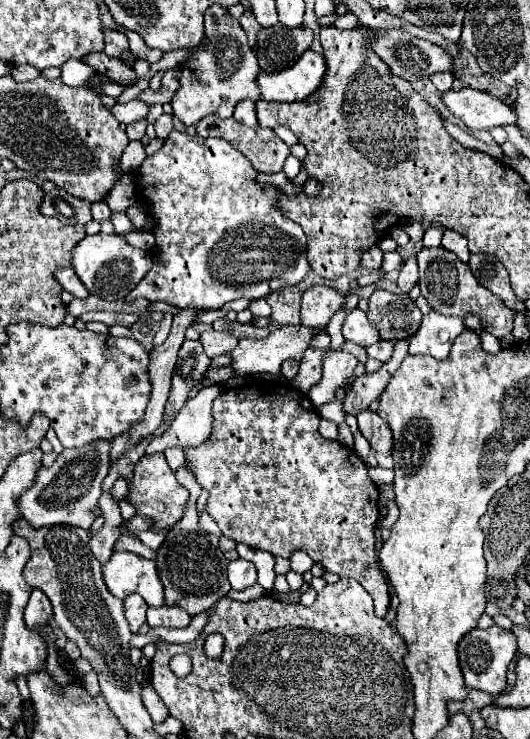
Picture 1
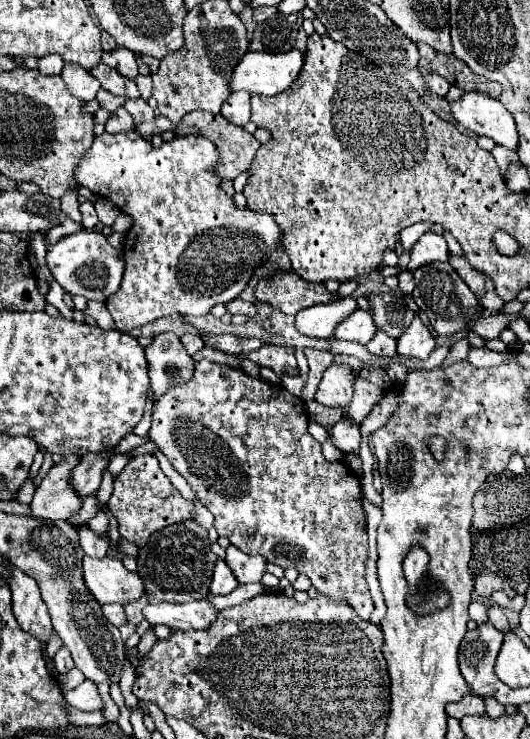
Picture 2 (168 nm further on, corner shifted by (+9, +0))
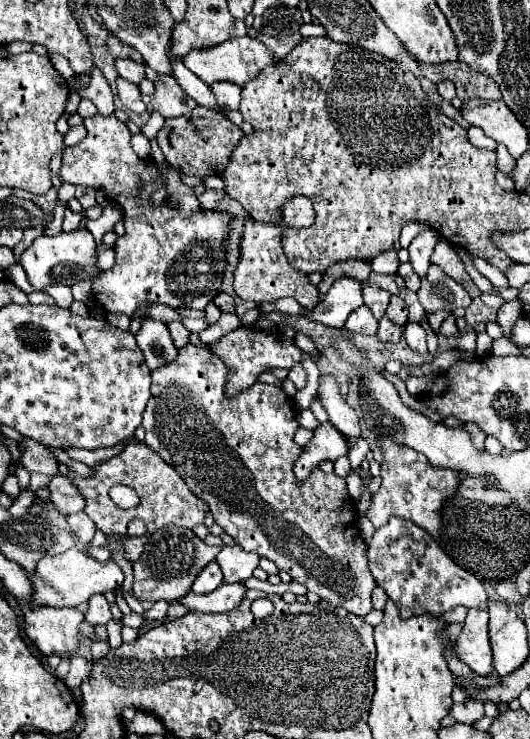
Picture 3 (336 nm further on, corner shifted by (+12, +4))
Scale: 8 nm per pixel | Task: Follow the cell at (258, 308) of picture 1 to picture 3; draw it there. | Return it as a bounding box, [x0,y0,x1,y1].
[214,293,236,313]

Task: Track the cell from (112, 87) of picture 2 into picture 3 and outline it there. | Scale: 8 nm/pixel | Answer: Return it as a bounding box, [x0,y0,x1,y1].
[116,77,146,113]

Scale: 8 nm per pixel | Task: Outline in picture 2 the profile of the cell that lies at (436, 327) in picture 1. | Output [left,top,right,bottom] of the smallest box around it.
[397,315,435,359]

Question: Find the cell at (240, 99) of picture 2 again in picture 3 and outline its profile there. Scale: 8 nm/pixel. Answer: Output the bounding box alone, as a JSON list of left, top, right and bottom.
[212,83,242,111]

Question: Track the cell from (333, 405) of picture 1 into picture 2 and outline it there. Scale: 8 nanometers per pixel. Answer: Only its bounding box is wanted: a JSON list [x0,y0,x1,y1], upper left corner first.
[322,437,343,461]

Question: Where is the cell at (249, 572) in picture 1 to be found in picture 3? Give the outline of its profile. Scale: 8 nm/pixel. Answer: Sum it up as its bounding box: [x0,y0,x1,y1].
[192,561,224,593]

